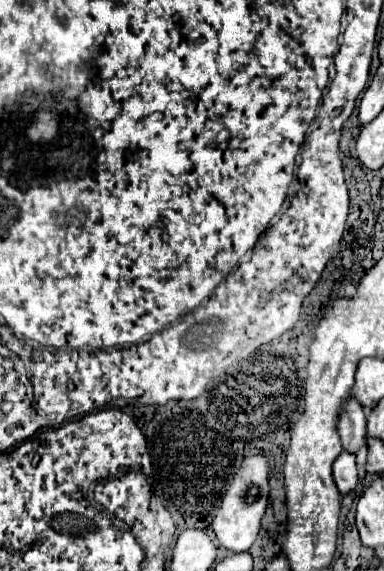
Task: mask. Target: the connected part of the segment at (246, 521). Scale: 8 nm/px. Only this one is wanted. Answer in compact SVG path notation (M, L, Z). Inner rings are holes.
M248 456L242 460L226 496L222 498L222 506L218 514L214 516L212 530L218 536L220 544L228 548L230 552L246 552L260 532L260 520L266 512L268 504L268 492L270 492L270 462L266 456ZM248 496L256 496L252 502L248 502Z

